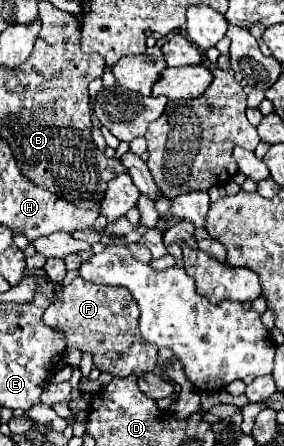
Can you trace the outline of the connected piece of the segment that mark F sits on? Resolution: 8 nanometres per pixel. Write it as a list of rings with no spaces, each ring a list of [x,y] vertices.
[[[76,277],[62,295],[62,301],[52,303],[44,311],[44,323],[50,325],[52,329],[58,329],[64,335],[64,341],[68,347],[74,347],[82,353],[90,353],[94,357],[94,365],[102,373],[110,373],[112,377],[128,377],[128,375],[146,375],[154,369],[156,365],[156,353],[158,347],[146,343],[142,335],[138,333],[138,305],[134,297],[130,297],[130,291],[126,287],[106,287],[106,285],[96,285],[90,281],[84,281],[82,277]]]

